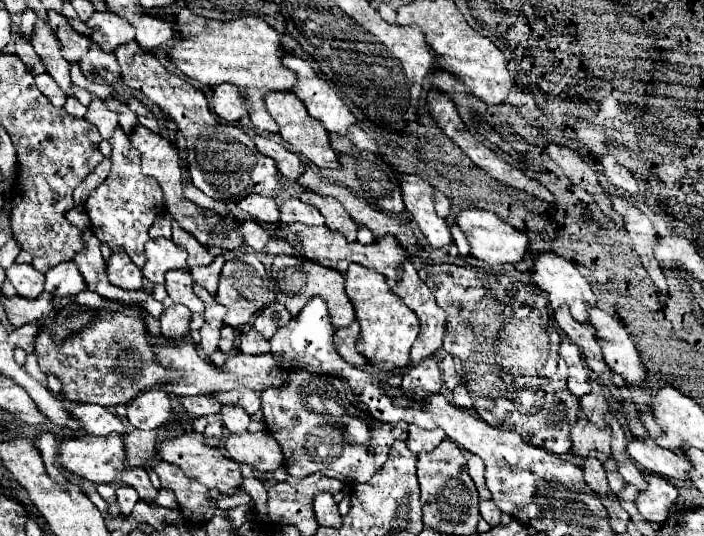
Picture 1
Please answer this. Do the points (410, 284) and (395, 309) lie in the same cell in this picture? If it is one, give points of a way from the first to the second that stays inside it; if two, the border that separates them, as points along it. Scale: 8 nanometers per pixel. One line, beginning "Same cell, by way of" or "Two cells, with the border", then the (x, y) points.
Two cells, with the border (393, 289), (395, 294), (415, 312), (420, 320), (419, 335), (410, 351), (411, 364)

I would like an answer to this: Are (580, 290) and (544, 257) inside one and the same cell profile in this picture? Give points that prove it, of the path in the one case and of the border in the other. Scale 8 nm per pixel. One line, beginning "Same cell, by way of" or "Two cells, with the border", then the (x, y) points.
Same cell, by way of (561, 274)

